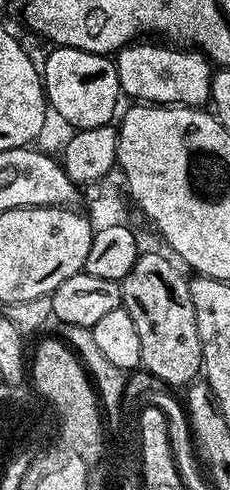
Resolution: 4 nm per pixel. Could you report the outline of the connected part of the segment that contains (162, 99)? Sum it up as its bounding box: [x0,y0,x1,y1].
[114,40,213,108]

